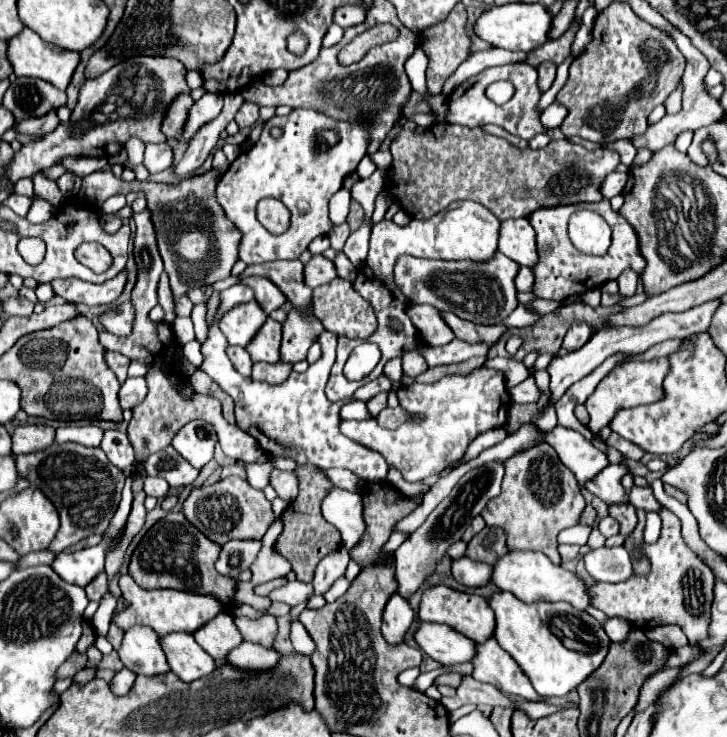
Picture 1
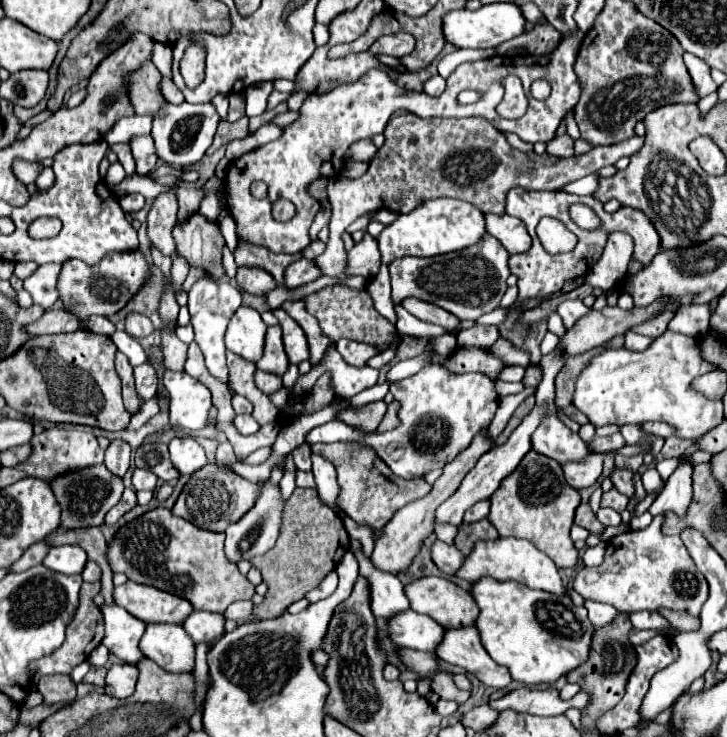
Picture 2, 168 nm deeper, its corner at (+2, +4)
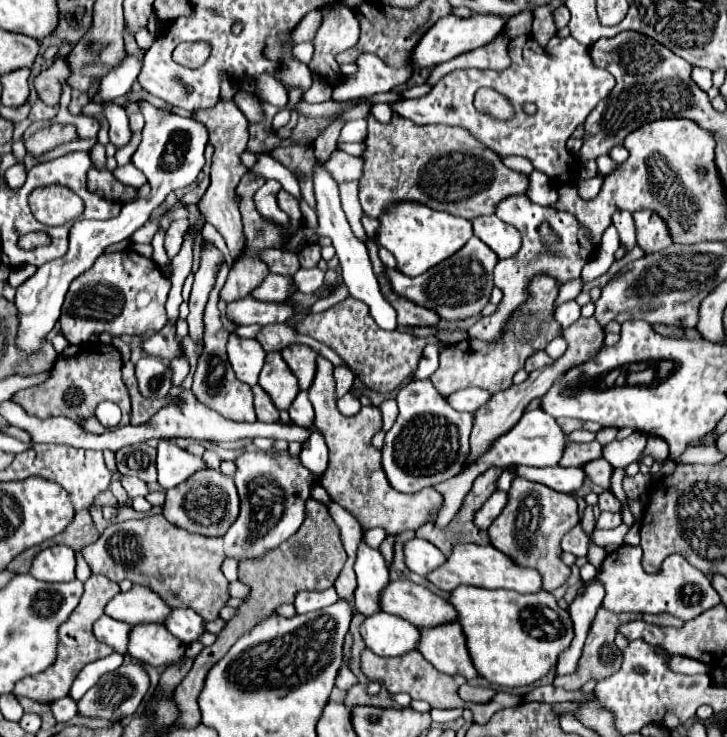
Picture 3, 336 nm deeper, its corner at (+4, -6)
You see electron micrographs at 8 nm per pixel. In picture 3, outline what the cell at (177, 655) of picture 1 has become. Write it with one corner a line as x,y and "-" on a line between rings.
135,624
131,626
131,640
127,654
141,664
167,666
185,658
185,644
167,632
163,624

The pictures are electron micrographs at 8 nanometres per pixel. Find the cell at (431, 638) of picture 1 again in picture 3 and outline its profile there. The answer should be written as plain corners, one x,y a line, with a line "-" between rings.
375,612
367,616
361,622
359,632
371,652
387,658
415,650
415,644
419,640
419,630
415,626
407,624
399,616
385,612

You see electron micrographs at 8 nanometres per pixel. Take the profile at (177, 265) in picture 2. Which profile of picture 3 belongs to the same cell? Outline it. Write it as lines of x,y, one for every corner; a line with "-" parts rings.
91,168
87,174
87,188
103,198
117,198
123,202
133,202
137,198
137,190
131,186
123,186
109,170

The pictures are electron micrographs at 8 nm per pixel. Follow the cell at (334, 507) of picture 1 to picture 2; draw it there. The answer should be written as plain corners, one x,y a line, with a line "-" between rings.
313,454
313,476
315,476
315,484
317,484
317,494
319,500
331,508
333,512
341,514
341,508
337,504
337,492
339,492
339,484
337,484
337,474
331,462
323,460
321,456

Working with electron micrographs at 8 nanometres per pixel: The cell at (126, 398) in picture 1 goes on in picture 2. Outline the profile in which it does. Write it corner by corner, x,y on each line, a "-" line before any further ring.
149,362
135,368
135,388
141,400
151,400
157,394
157,386
159,386
157,372

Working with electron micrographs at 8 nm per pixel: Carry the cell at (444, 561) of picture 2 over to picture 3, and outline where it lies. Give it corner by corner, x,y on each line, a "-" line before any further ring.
419,538
405,542
403,552
405,552
407,568
421,576
429,574
431,570
435,570
437,566
441,566
445,562
445,556
431,542
419,540

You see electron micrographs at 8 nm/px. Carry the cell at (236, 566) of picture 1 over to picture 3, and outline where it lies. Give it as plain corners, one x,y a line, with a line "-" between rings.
275,450
265,452
243,452
235,458
235,486
239,490
241,512
231,524
225,540
225,556
235,560
257,558
277,548
289,536
293,536
305,520
305,502
311,498
311,488
319,486
319,478
307,470
299,458
291,456
289,450
275,454

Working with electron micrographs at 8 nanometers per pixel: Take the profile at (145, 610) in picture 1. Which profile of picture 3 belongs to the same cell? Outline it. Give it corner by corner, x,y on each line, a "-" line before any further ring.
133,584
129,592
117,594
107,606
105,614
127,622
127,624
137,624
137,622
163,622
167,618
169,606
149,588

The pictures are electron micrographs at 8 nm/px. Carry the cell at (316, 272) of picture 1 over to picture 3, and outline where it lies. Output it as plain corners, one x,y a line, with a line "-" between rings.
267,274
267,278
251,292
255,300
263,302
285,302
297,290
293,278
285,278
279,274

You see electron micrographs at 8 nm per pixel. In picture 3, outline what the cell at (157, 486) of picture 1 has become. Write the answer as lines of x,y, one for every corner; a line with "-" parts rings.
119,476
119,482
121,486
129,492
131,498
137,498
137,496
145,496
149,490
147,490
147,484
135,476

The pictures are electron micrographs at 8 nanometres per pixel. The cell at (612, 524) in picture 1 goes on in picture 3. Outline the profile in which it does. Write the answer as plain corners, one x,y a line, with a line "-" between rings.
601,512
601,516
597,518
597,526
599,528
615,528
621,522
623,520
621,520
621,514
619,512

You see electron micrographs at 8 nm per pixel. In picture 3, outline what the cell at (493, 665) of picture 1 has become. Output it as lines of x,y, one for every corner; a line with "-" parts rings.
447,622
433,628
419,628
417,650
423,658
443,674
461,674
467,680
477,678
469,658
463,630
457,622

